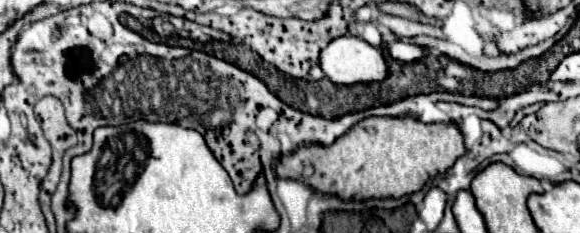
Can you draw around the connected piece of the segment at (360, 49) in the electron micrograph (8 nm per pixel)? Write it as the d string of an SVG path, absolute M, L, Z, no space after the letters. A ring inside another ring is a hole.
M355 35L331 39L319 55L325 77L335 85L353 85L381 81L387 77L387 65L381 51Z

